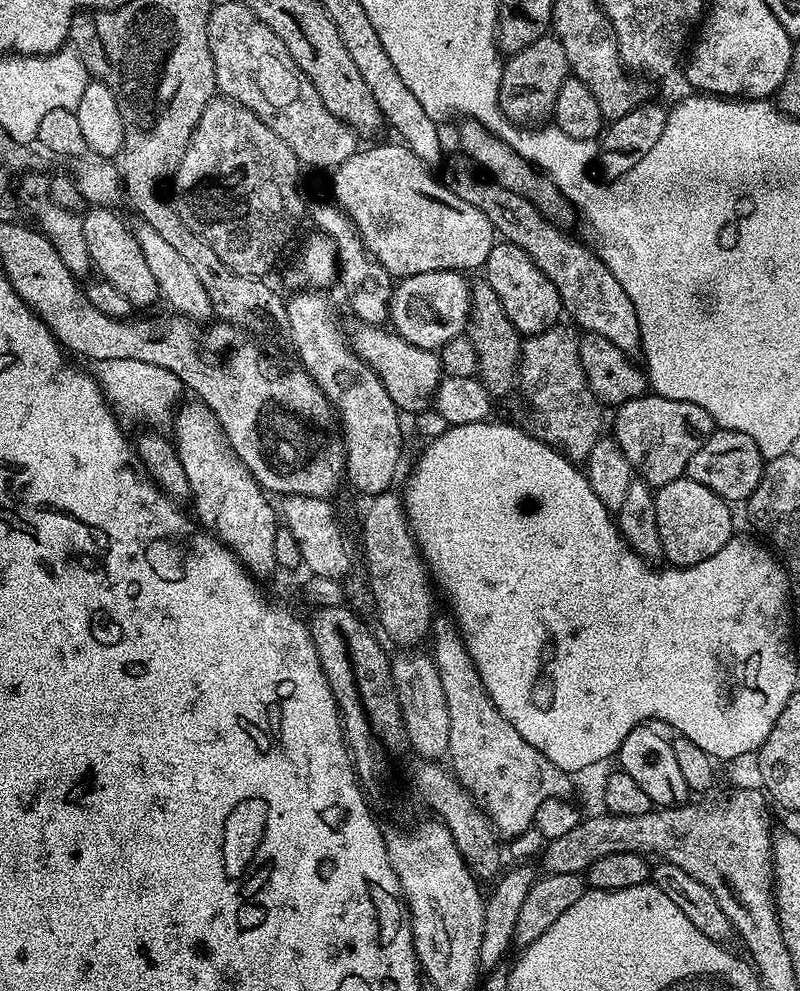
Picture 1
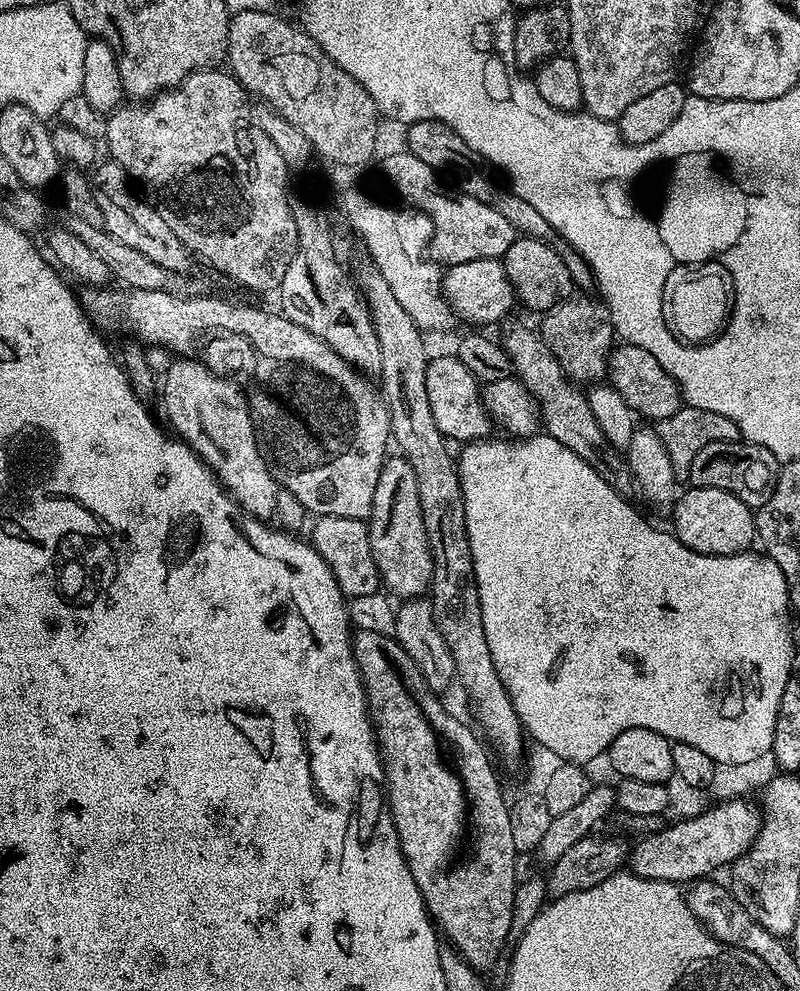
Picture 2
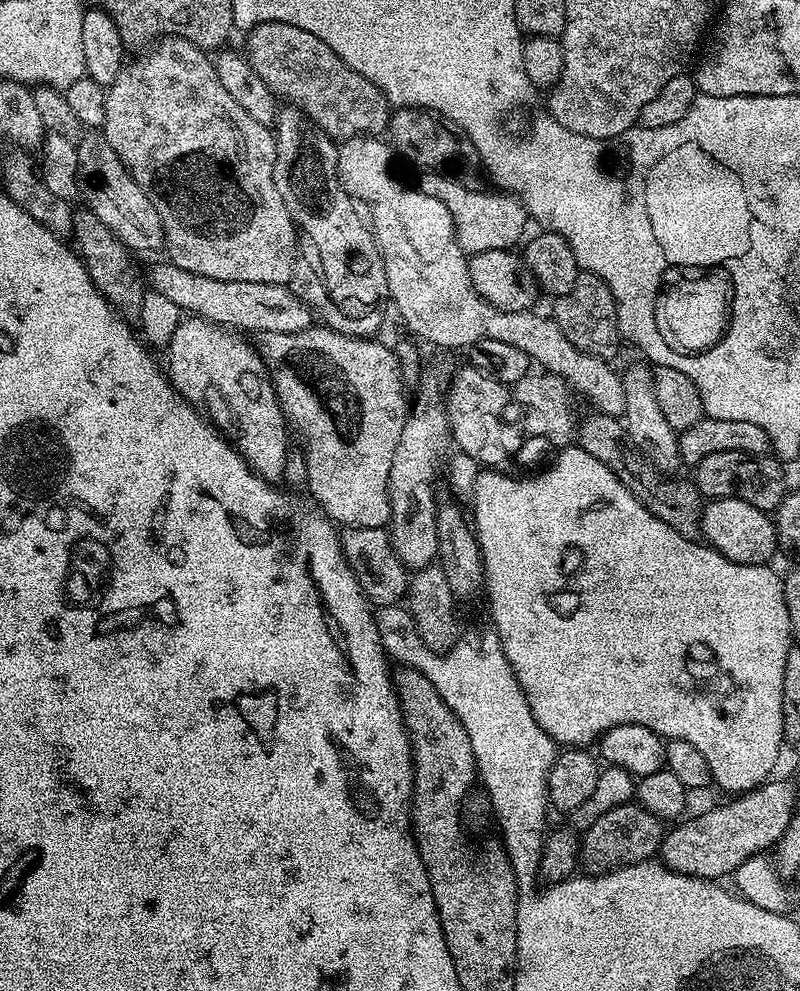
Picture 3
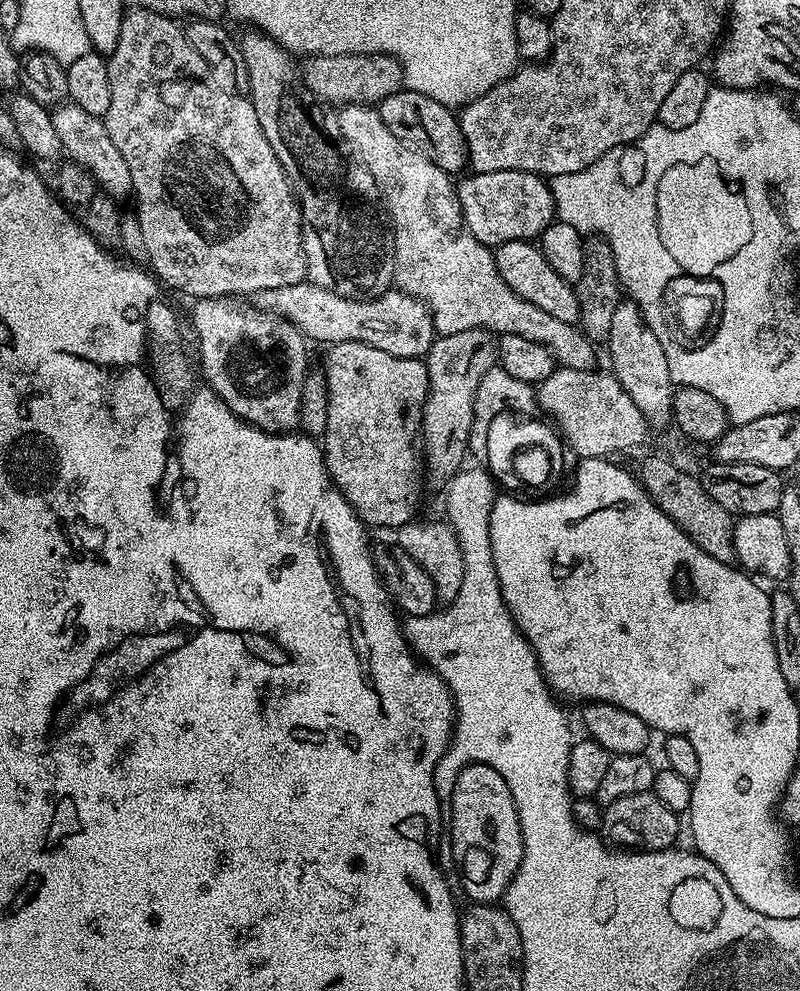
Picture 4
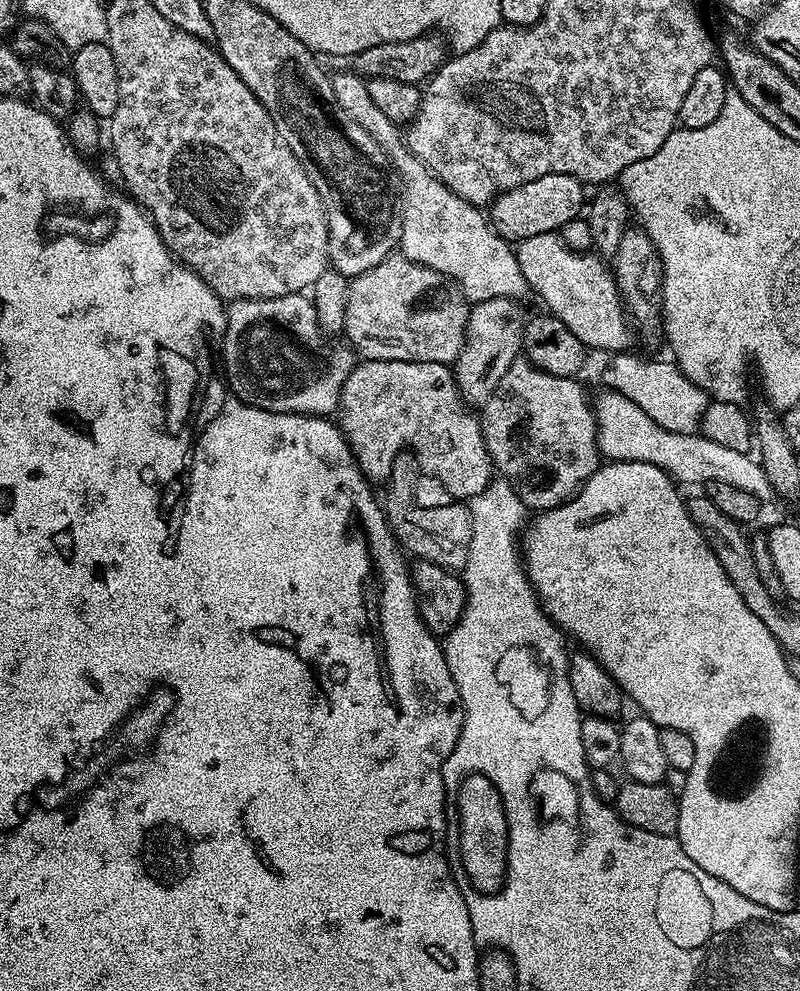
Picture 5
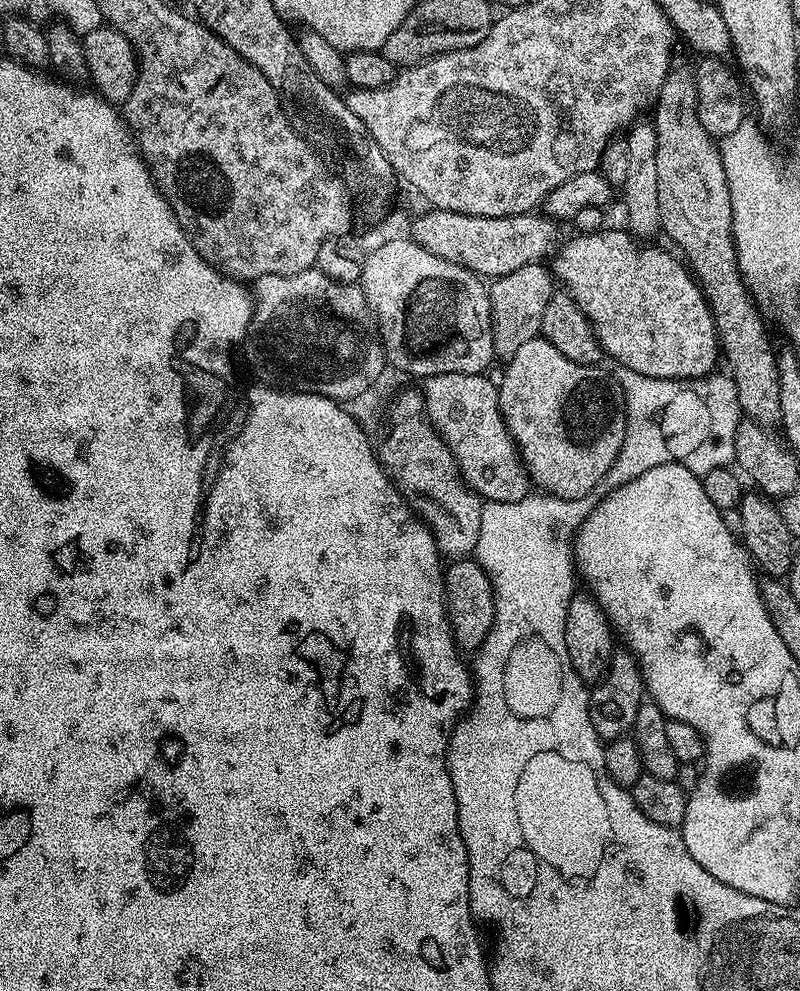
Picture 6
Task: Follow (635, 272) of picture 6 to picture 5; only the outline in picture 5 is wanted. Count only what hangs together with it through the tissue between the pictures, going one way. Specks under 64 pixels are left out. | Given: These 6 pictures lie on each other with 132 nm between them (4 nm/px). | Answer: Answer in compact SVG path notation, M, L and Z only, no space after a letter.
M554 232L534 234L534 238L526 238L515 245L514 251L518 258L518 266L522 270L522 278L526 278L531 295L537 296L545 304L551 315L566 322L566 330L584 344L585 349L605 348L605 353L615 354L631 349L634 328L630 317L624 311L624 302L616 288L616 277L613 269L599 255L592 252L575 252L570 250Z

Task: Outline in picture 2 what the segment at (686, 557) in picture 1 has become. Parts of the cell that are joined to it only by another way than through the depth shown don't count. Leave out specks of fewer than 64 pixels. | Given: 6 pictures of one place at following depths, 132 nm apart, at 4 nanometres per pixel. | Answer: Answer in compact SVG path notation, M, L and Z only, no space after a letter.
M689 487L687 491L679 493L670 513L670 528L690 550L707 556L737 556L757 543L756 518L742 498L734 498L734 494L717 488Z

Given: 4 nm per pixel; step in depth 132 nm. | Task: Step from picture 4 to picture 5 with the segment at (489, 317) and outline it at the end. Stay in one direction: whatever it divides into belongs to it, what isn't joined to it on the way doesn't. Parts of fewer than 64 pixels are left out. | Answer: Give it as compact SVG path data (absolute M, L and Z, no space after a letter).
M355 70L336 73L333 71L330 79L334 90L334 102L338 102L338 106L342 106L342 110L346 110L346 114L350 114L350 118L354 118L354 122L358 122L358 126L362 126L362 130L366 130L366 134L373 136L381 148L390 150L392 167L402 189L400 201L402 234L398 248L403 256L419 264L424 264L427 268L438 270L450 280L455 280L456 285L464 294L464 299L469 302L489 300L490 298L524 298L524 295L527 297L530 289L526 278L522 278L522 270L518 266L518 258L513 245L498 235L495 228L492 227L489 217L485 213L483 216L480 213L483 211L477 205L458 198L458 194L454 194L454 190L450 190L414 153L408 151L402 143L401 133L400 136L396 133L398 131L396 121L386 118L386 114L382 114L382 110L378 110L378 105L371 100L368 80Z

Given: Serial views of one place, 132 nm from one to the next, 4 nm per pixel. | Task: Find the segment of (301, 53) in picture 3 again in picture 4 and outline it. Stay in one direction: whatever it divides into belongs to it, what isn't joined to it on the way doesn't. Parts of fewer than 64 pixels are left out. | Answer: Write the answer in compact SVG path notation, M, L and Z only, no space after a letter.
M347 52L341 56L309 55L305 60L308 61L302 64L304 84L315 94L317 100L328 106L379 106L386 98L390 98L390 94L404 88L404 71L395 56L352 56Z

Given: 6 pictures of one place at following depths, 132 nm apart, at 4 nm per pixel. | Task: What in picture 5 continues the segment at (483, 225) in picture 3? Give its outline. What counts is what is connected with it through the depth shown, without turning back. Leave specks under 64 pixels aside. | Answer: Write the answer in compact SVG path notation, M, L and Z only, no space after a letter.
M542 174L534 182L522 182L522 186L514 186L514 190L497 196L490 205L490 223L509 242L534 238L534 234L559 233L566 222L577 219L585 211L584 191L582 181L570 174Z

